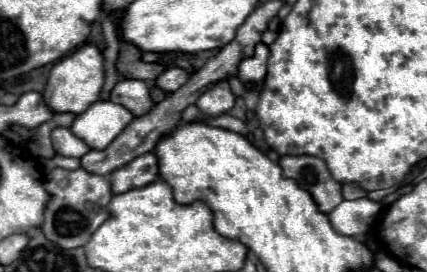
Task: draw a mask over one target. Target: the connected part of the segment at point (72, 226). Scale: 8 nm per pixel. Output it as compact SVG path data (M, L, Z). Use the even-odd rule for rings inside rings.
M56 168L46 176L44 186L50 194L48 206L44 208L44 222L42 222L44 236L64 250L84 246L88 242L88 238L96 232L96 228L108 218L106 206L112 198L110 180L106 176L90 174L84 168L78 168L78 170ZM62 180L66 180L68 184L60 186Z

